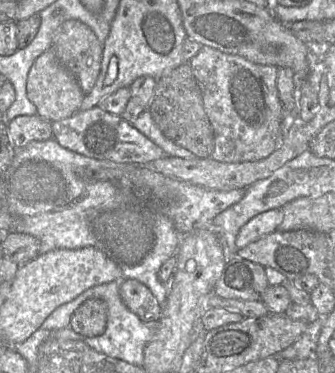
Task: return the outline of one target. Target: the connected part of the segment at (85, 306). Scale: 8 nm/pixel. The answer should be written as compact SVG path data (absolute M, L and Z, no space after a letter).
M91 298L84 301L72 314L70 327L85 337L96 337L105 332L108 308L105 301Z

